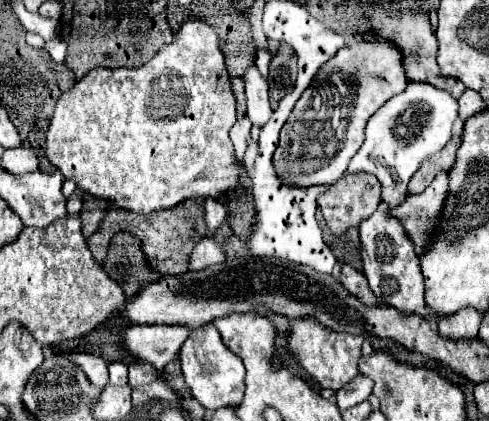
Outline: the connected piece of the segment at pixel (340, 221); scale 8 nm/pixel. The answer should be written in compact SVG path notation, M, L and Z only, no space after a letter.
M345 172L341 176L341 180L327 186L325 194L317 198L317 204L323 212L327 226L331 228L331 232L335 236L341 236L349 226L359 226L361 220L371 216L375 212L379 200L381 200L381 186L379 186L379 180L375 180L373 174L367 174L367 172L349 174L349 172Z

